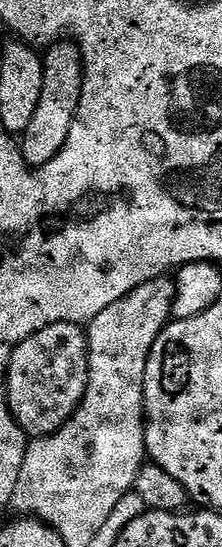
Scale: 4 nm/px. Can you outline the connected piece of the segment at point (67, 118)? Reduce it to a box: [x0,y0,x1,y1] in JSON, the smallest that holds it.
[19,39,84,167]

